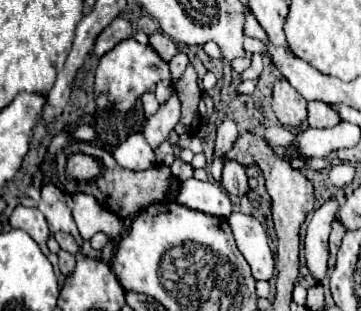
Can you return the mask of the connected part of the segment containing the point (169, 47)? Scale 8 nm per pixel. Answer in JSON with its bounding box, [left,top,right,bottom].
[150,31,178,61]

